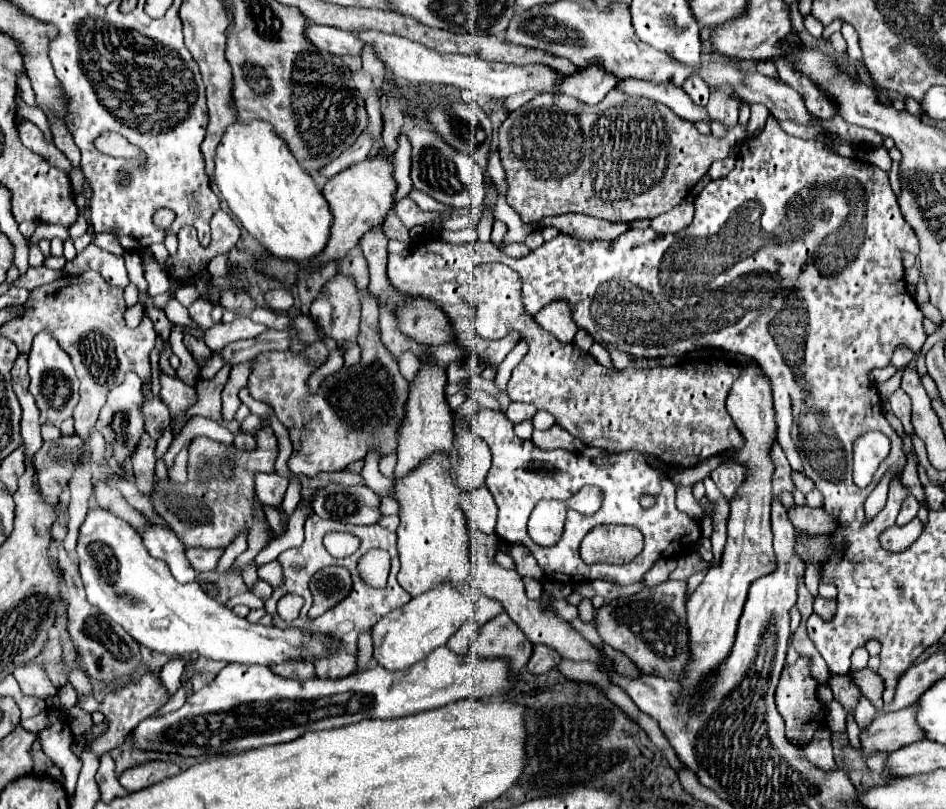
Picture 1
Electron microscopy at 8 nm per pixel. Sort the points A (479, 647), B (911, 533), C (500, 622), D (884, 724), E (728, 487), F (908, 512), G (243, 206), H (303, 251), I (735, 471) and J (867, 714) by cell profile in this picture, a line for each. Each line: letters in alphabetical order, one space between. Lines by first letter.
A C
B
D
E I
F
G H
J

